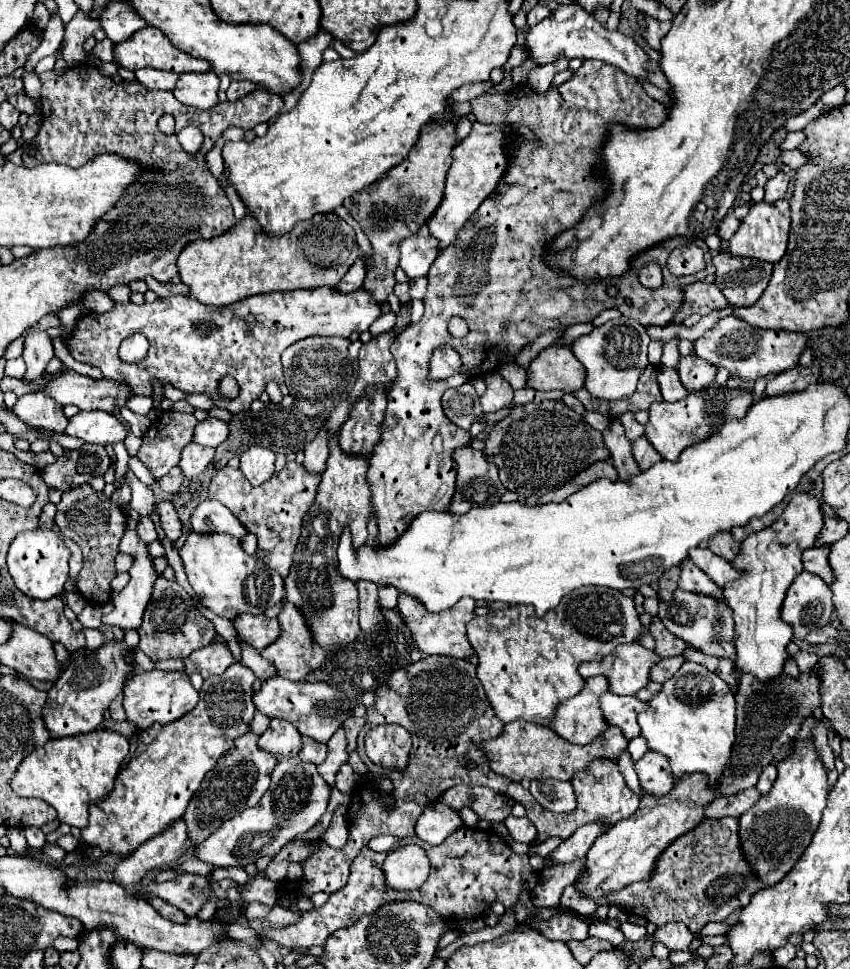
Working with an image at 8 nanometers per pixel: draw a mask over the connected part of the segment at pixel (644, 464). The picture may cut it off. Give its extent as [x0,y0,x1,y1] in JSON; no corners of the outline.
[633,436,663,470]

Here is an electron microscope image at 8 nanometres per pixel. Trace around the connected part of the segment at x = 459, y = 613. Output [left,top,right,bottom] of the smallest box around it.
[397,594,475,658]

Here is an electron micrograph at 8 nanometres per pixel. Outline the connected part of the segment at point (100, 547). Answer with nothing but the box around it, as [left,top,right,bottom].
[55,484,127,604]

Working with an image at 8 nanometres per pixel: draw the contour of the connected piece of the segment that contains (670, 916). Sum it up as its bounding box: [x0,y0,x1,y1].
[561,818,763,934]

